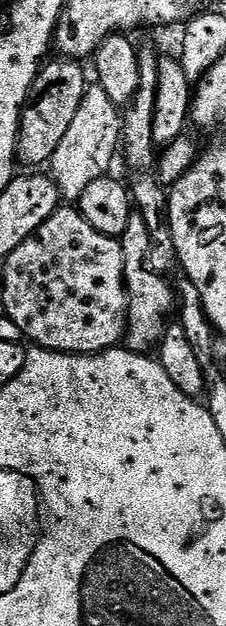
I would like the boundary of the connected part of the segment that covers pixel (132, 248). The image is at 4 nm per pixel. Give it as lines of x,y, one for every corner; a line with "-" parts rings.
140,215
130,216
124,233
119,238
125,256
125,288
129,290
129,323
127,326
127,345
135,353
148,354
161,343
167,326
170,324
169,312
175,309
175,289
165,282
151,264
153,237
147,223

